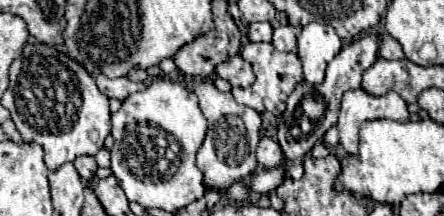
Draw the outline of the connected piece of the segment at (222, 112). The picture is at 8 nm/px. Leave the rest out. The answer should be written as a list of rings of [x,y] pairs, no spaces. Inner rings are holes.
[[[203,82],[195,88],[195,94],[199,98],[199,106],[209,122],[209,136],[215,146],[215,154],[221,162],[225,162],[231,168],[231,176],[217,176],[217,178],[205,178],[205,184],[209,188],[219,188],[225,190],[233,182],[239,182],[241,178],[249,176],[257,168],[257,158],[255,158],[255,148],[259,142],[259,130],[261,130],[261,116],[247,106],[241,106],[235,102],[235,98],[229,92],[219,92],[213,82]]]

